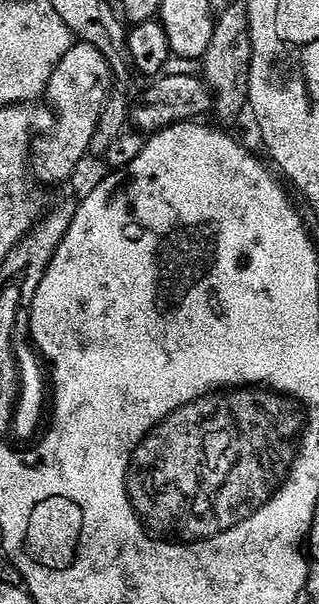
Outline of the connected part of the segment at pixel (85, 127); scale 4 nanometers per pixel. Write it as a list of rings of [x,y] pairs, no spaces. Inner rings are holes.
[[[72,41],[71,47],[67,49],[65,56],[61,56],[57,68],[53,68],[47,81],[45,98],[51,101],[53,125],[43,132],[48,132],[48,134],[43,134],[40,138],[38,135],[31,139],[29,166],[40,183],[47,182],[50,178],[55,182],[65,181],[70,176],[71,169],[82,160],[83,154],[88,153],[95,118],[101,112],[103,101],[106,100],[112,86],[111,66],[105,60],[105,56],[97,52],[93,44]]]

